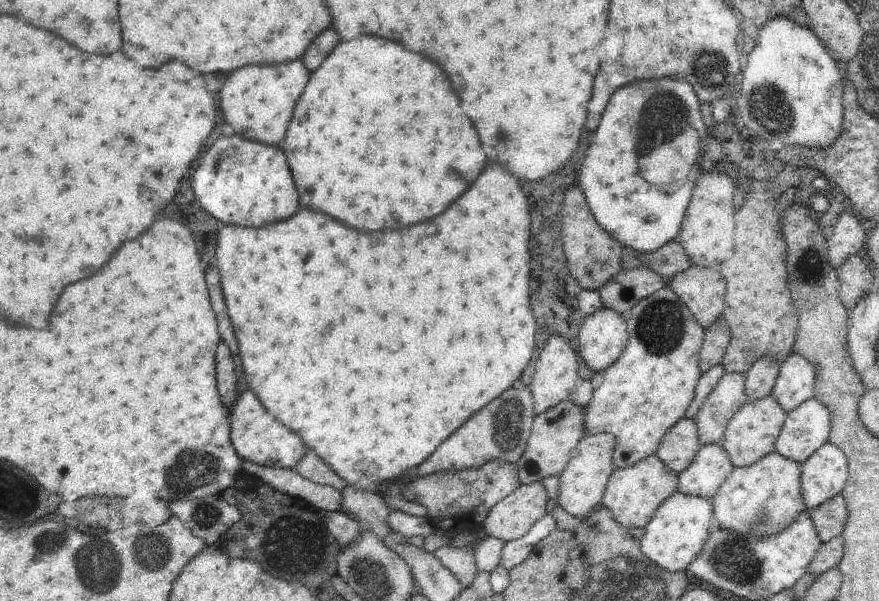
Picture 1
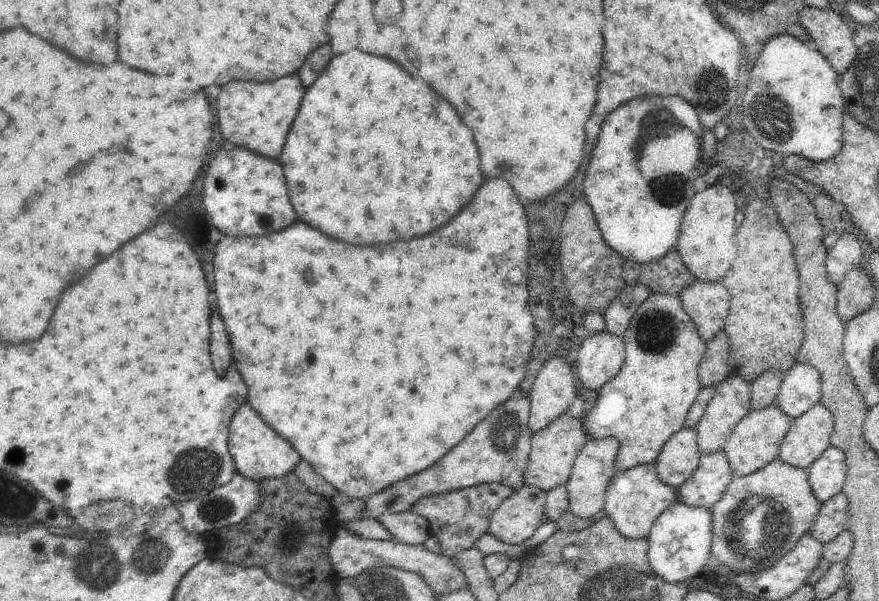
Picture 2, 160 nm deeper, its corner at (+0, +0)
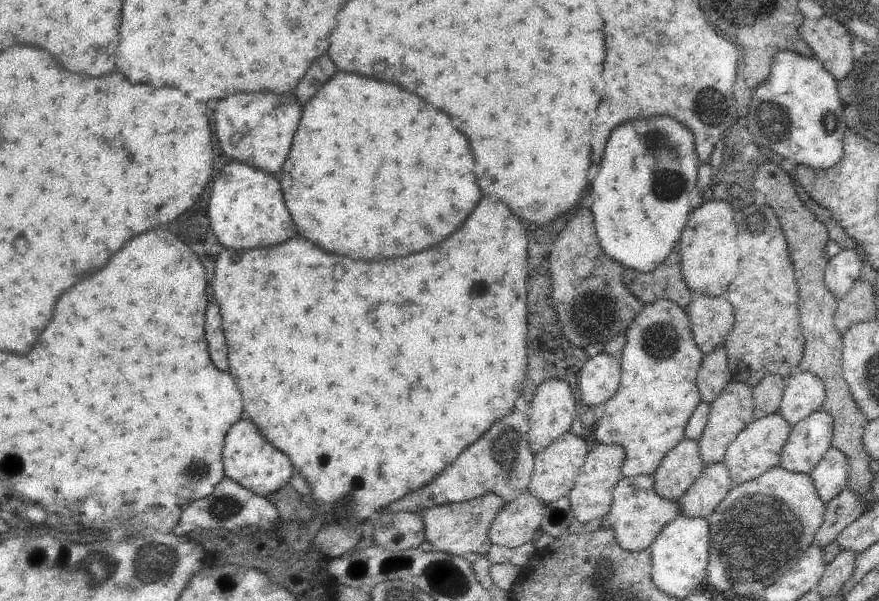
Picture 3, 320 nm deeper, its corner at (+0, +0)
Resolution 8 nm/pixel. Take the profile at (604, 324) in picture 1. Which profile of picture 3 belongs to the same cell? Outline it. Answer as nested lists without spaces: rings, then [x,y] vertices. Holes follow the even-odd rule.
[[[602,353],[589,358],[580,371],[578,390],[585,404],[594,408],[616,394],[621,379],[621,359]]]

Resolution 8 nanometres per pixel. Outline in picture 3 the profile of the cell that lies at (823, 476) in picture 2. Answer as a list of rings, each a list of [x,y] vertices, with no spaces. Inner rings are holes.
[[[831,446],[809,475],[818,497],[828,504],[847,488],[848,460],[840,449]]]

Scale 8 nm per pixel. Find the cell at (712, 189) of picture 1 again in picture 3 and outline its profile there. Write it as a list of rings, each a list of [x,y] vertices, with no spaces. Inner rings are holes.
[[[710,198],[688,215],[677,249],[681,254],[681,273],[686,286],[695,294],[705,297],[722,297],[726,294],[729,284],[737,275],[740,262],[739,246],[737,245],[738,223],[734,221],[736,207],[730,202]]]

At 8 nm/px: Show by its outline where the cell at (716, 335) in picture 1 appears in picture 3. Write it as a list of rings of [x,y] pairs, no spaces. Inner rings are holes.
[[[725,345],[717,346],[703,360],[697,376],[697,387],[702,401],[712,404],[731,381],[732,373],[727,363]]]

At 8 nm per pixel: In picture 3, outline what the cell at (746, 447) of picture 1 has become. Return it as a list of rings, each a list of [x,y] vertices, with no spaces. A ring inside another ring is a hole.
[[[779,413],[753,420],[728,446],[723,462],[730,474],[731,487],[739,486],[764,474],[766,470],[779,465],[782,451],[792,426]]]

